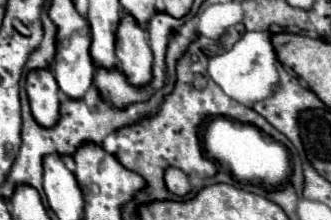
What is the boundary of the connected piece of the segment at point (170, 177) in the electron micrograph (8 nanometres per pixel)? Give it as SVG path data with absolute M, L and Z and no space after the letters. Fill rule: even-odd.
M167 168L167 172L165 172L165 184L167 184L169 192L175 194L175 196L185 196L191 190L187 174L181 172L179 168Z

